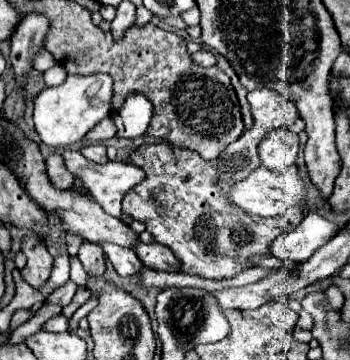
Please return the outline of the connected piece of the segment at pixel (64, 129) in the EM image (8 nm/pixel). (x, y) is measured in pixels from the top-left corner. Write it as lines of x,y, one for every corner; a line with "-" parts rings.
108,74
92,76
68,76
64,84
54,88
44,88
34,98
34,128
40,140
54,148
70,146
84,138
84,134
102,118
110,116
112,98
112,78

